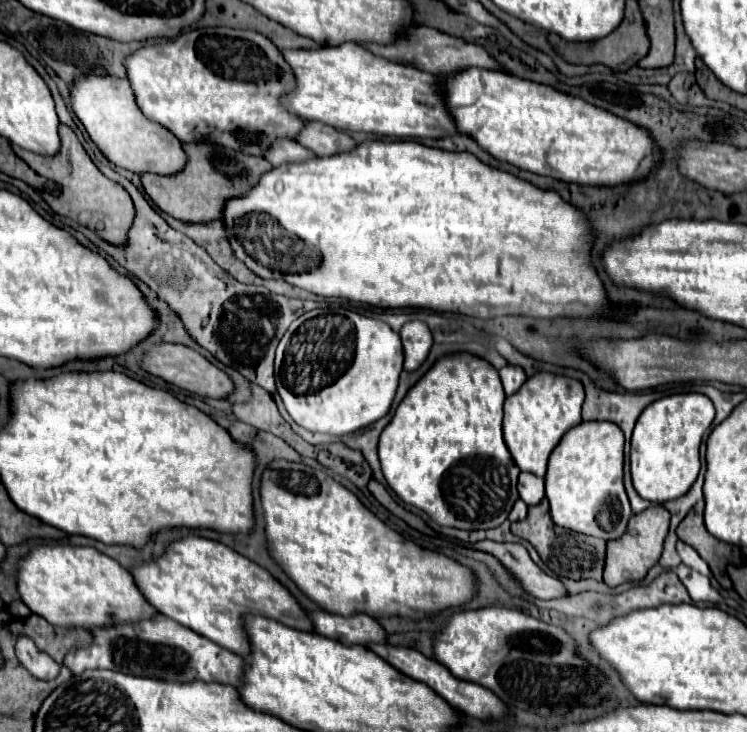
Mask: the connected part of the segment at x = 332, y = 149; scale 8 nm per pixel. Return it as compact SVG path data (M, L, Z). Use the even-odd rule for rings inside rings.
M305 120L303 128L295 136L295 140L319 156L329 156L329 154L335 154L341 150L351 150L357 146L357 142L353 138L349 138L347 134L343 134L323 122L315 122L315 120Z

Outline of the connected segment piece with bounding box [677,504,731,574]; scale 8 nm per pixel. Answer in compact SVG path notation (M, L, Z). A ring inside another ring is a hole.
M701 504L693 508L693 512L689 512L689 516L685 516L685 520L679 524L677 528L677 536L693 546L699 556L711 566L713 572L717 574L725 574L723 568L729 566L729 544L713 538L703 524L703 510Z

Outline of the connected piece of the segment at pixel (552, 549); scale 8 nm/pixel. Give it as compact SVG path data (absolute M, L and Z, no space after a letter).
M537 506L533 508L537 512L531 512L531 516L535 514L535 518L521 520L511 524L511 532L527 542L531 542L531 546L537 550L537 554L541 556L541 560L557 574L563 578L571 578L571 580L583 580L583 578L593 578L593 580L603 580L603 564L605 564L605 542L599 538L589 538L583 534L575 534L571 530L563 530L559 526L555 526L549 516L547 506Z

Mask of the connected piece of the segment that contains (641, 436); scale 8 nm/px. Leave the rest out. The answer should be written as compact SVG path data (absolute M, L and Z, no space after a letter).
M673 394L655 400L641 412L631 438L631 476L637 494L649 502L665 504L683 496L697 480L701 462L699 446L715 416L713 402L705 394Z

